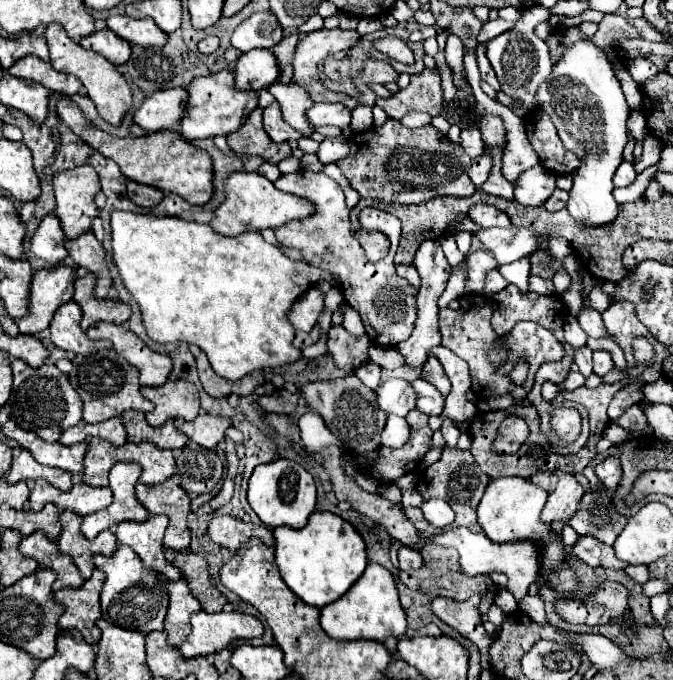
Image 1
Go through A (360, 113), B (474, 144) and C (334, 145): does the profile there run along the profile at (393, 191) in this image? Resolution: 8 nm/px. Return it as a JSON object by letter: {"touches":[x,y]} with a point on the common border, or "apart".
{"A":{"touches":[364,130]},"B":{"touches":[464,150]},"C":{"touches":[346,152]}}

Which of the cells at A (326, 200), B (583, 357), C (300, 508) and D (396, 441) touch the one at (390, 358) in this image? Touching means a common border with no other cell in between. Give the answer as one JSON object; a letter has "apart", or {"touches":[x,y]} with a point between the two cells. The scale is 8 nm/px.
{"A":{"touches":[381,345]},"B":"apart","C":"apart","D":"apart"}

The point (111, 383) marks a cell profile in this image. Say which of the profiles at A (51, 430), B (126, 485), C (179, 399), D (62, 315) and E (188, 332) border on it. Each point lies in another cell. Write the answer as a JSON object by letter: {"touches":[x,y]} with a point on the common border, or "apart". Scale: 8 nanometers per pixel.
{"A":{"touches":[77,394]},"B":"apart","C":{"touches":[147,400]},"D":{"touches":[92,352]},"E":"apart"}

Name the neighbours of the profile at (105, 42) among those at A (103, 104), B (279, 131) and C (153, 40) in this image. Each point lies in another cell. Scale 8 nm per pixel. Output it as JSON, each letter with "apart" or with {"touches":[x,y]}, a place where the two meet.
{"A":{"touches":[98,53]},"B":"apart","C":{"touches":[119,35]}}

